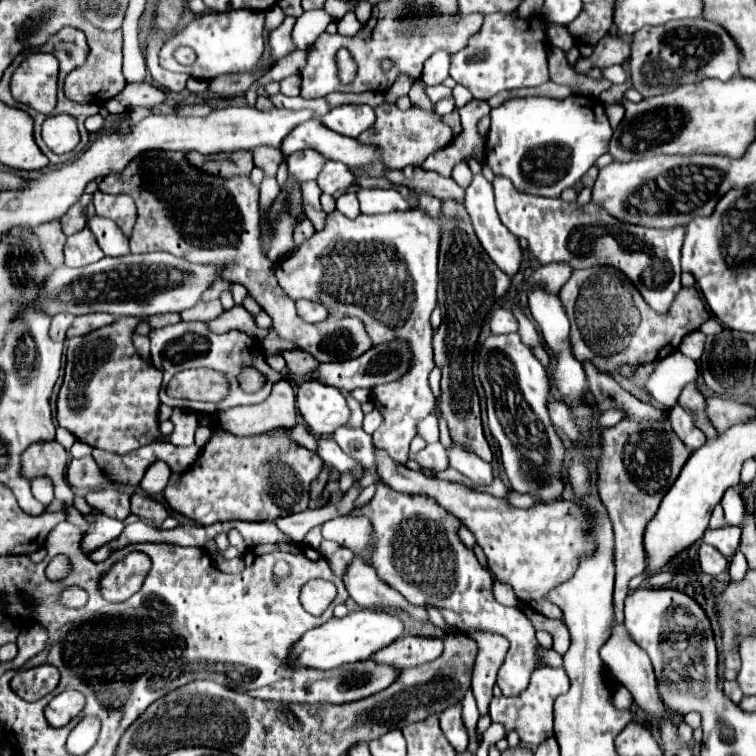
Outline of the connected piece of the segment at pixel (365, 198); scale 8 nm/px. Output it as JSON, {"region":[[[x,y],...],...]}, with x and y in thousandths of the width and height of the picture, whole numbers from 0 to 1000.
{"region":[[[478,250],[472,255],[478,269],[478,282],[517,282],[520,276],[544,276],[536,261],[525,250]]]}

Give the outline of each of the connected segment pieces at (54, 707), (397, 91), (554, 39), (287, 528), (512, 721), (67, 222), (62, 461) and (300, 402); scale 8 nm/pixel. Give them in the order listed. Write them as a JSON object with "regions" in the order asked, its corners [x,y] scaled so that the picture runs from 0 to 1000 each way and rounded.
{"regions":[[[[83,914],[70,922],[60,935],[60,951],[67,962],[86,962],[97,948],[107,943],[112,925],[104,914]]],[[[528,99],[528,104],[520,110],[520,115],[509,123],[509,134],[512,134],[512,136],[522,136],[528,128],[533,128],[533,126],[541,123],[544,112],[546,112],[546,104],[544,104],[544,102]]],[[[726,30],[724,33],[724,46],[726,46],[726,54],[729,60],[745,65],[745,67],[753,67],[755,62],[761,62],[761,52],[755,49],[755,44],[750,41],[750,36],[745,33],[734,33],[734,30]]],[[[472,639],[464,644],[464,649],[456,655],[456,660],[446,668],[446,671],[425,671],[425,673],[403,673],[401,679],[388,679],[380,684],[369,684],[364,692],[366,697],[382,708],[385,716],[398,718],[401,710],[406,708],[406,702],[417,694],[427,694],[430,689],[448,684],[448,681],[459,681],[467,673],[467,663],[472,660],[475,647]]],[[[710,882],[702,893],[700,909],[684,922],[655,922],[647,933],[649,954],[665,956],[671,967],[681,964],[692,985],[713,988],[724,975],[731,972],[731,927],[753,909],[753,896],[745,882]]],[[[112,255],[78,292],[83,298],[83,308],[86,311],[97,311],[102,306],[107,306],[115,298],[115,287],[112,287],[112,276],[118,271],[118,258]]],[[[49,583],[30,599],[30,631],[49,631],[52,626],[62,626],[67,636],[73,636],[73,657],[81,663],[97,663],[97,647],[86,634],[86,615],[89,615],[89,597],[75,583]]],[[[403,504],[396,509],[390,533],[409,573],[417,578],[438,575],[462,554],[462,538],[451,517],[419,504]]]]}

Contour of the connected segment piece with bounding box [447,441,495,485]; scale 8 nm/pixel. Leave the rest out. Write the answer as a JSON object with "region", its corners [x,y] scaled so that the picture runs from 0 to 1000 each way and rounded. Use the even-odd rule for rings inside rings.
{"region":[[[599,583],[591,599],[594,599],[597,618],[610,623],[612,628],[618,628],[626,639],[647,642],[655,634],[649,615],[644,610],[639,610],[634,602],[628,602],[623,594],[615,594],[615,589]]]}

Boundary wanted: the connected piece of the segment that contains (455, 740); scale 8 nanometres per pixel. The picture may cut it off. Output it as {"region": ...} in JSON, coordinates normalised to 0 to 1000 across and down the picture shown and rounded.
{"region":[[[599,933],[597,938],[589,938],[586,943],[581,943],[581,951],[583,951],[583,964],[594,978],[594,983],[604,993],[615,993],[620,985],[620,972],[618,972],[618,962],[612,959],[607,935],[610,933]]]}

